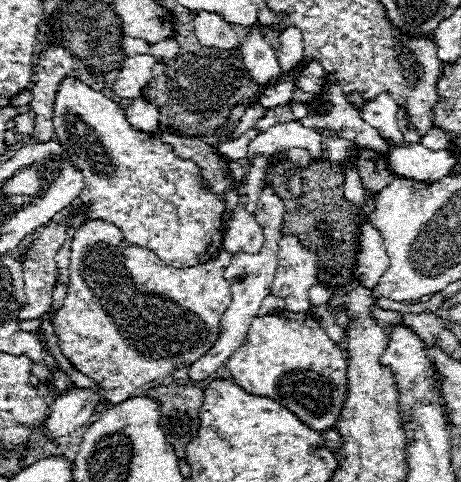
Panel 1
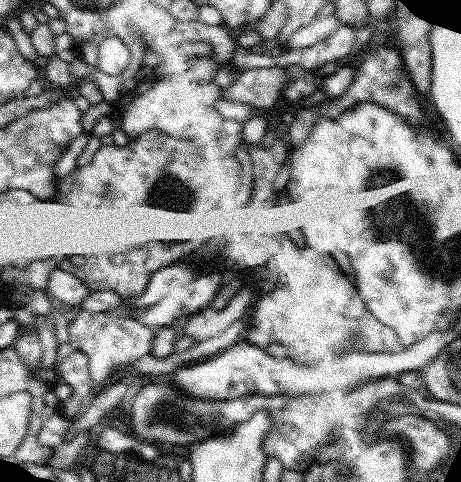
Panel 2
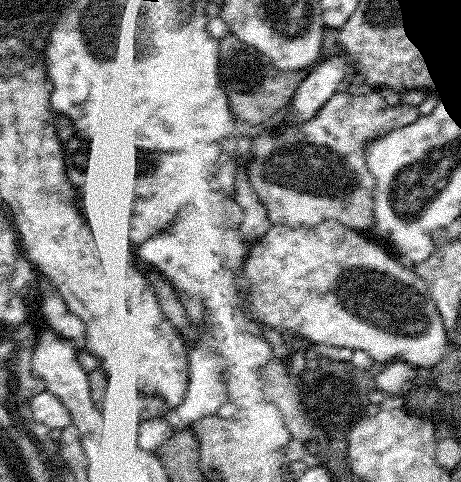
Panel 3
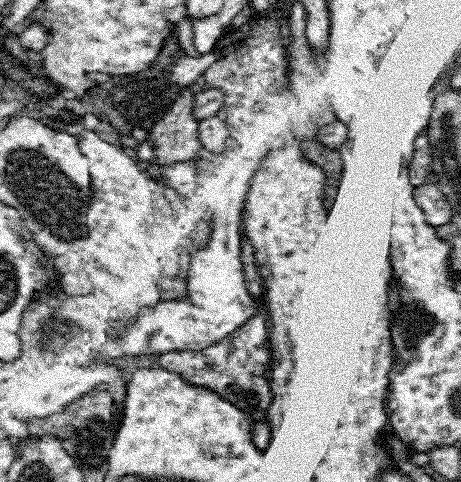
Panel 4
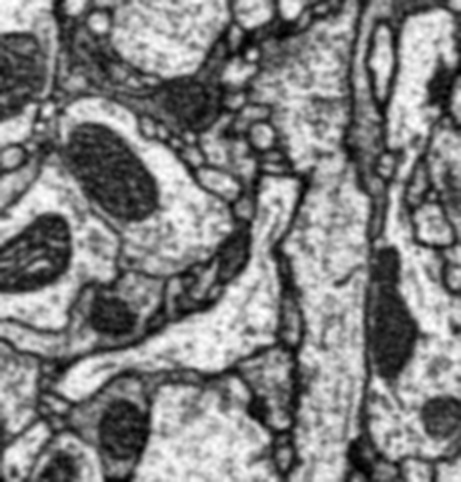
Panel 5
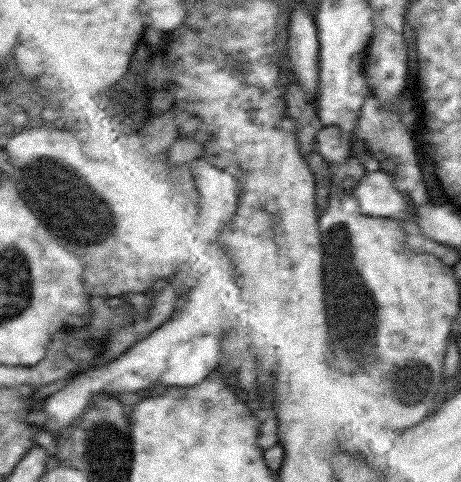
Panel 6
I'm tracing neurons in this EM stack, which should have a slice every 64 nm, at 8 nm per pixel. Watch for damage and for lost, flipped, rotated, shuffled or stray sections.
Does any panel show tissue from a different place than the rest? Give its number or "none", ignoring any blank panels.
2

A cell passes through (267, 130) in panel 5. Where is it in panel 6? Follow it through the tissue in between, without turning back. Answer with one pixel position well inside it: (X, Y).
(189, 125)

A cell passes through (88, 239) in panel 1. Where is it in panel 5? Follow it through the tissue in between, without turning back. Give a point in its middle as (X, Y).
(106, 319)

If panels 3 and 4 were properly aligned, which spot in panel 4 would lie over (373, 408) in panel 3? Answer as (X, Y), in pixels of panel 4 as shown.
(108, 75)

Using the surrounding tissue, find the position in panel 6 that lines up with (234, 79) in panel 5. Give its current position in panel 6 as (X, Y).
(160, 79)

